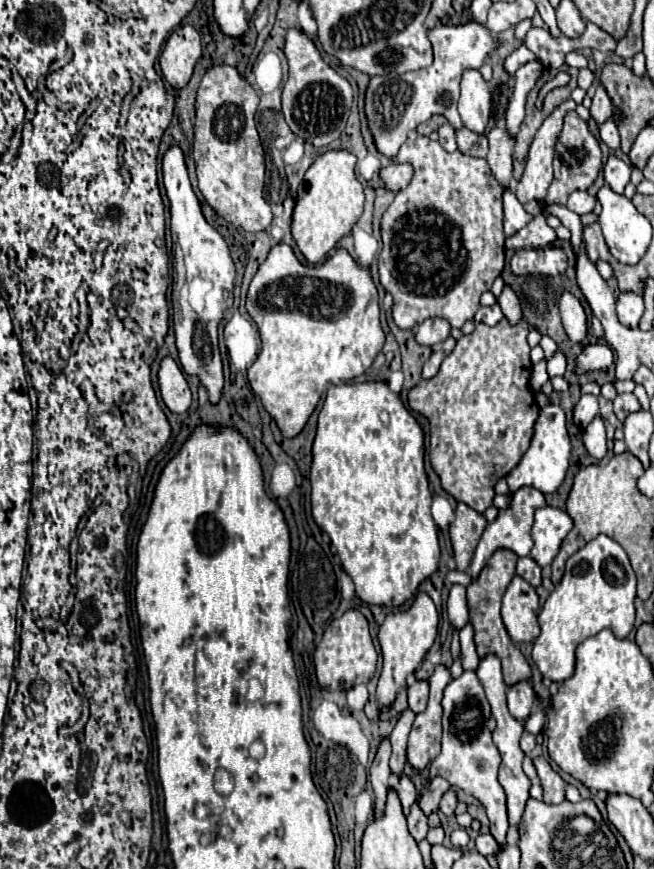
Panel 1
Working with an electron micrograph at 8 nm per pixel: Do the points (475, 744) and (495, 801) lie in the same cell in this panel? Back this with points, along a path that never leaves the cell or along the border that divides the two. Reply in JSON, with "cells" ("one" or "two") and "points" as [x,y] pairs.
{"cells":"one","points":[[475,775]]}

